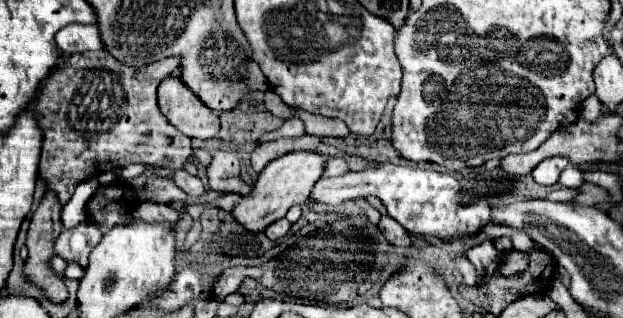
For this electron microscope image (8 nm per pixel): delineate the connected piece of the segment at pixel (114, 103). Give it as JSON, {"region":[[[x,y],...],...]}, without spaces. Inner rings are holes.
{"region":[[[87,51],[87,53],[79,53],[79,55],[73,55],[69,65],[67,61],[45,81],[45,87],[41,89],[41,95],[39,95],[39,103],[37,103],[37,117],[39,117],[39,123],[41,127],[45,127],[45,135],[43,135],[43,151],[41,151],[41,163],[39,163],[39,175],[47,181],[47,187],[57,191],[57,197],[61,203],[67,203],[69,197],[73,195],[75,191],[75,185],[85,181],[85,179],[95,179],[97,175],[105,173],[105,171],[115,171],[115,169],[121,169],[125,165],[131,165],[131,163],[149,163],[149,165],[155,165],[155,167],[183,167],[183,163],[191,157],[191,139],[181,135],[181,131],[177,131],[167,119],[165,115],[161,115],[161,109],[157,107],[157,87],[159,83],[167,77],[167,75],[175,75],[179,73],[179,67],[181,67],[181,59],[177,57],[169,57],[169,59],[161,59],[157,63],[147,63],[145,67],[129,67],[125,63],[117,63],[117,59],[113,59],[113,55],[109,55],[107,51]]]}

